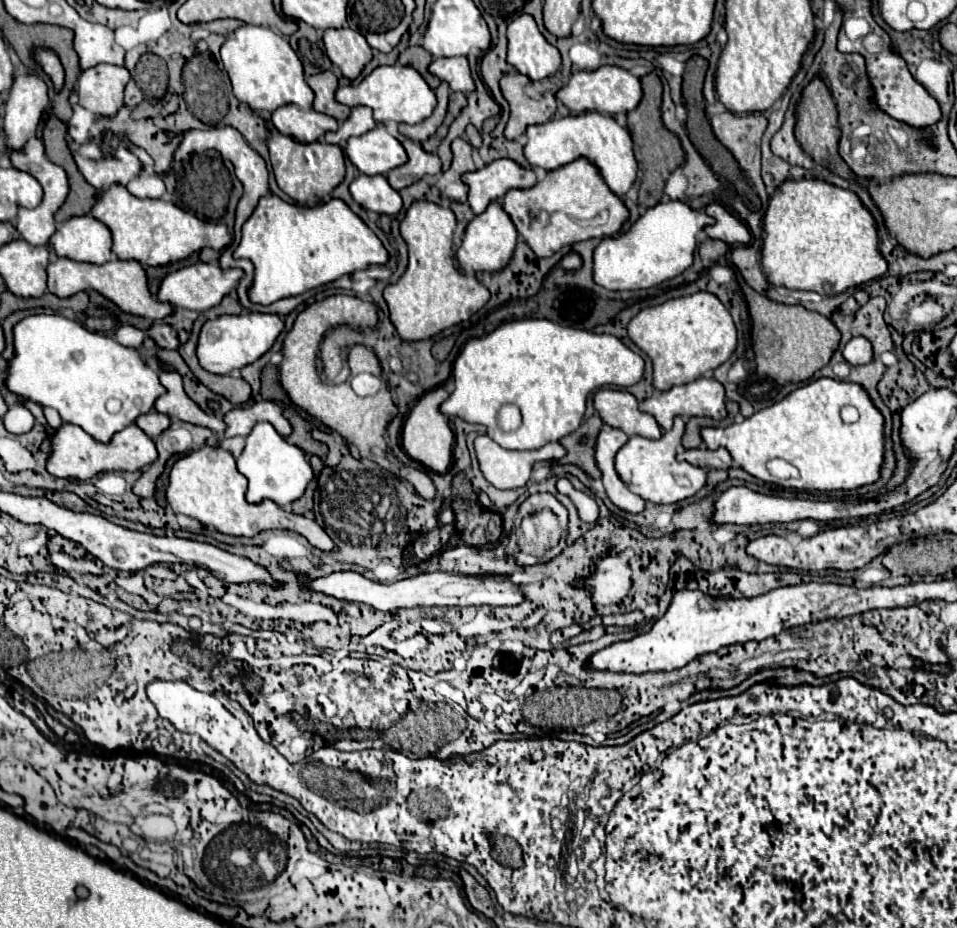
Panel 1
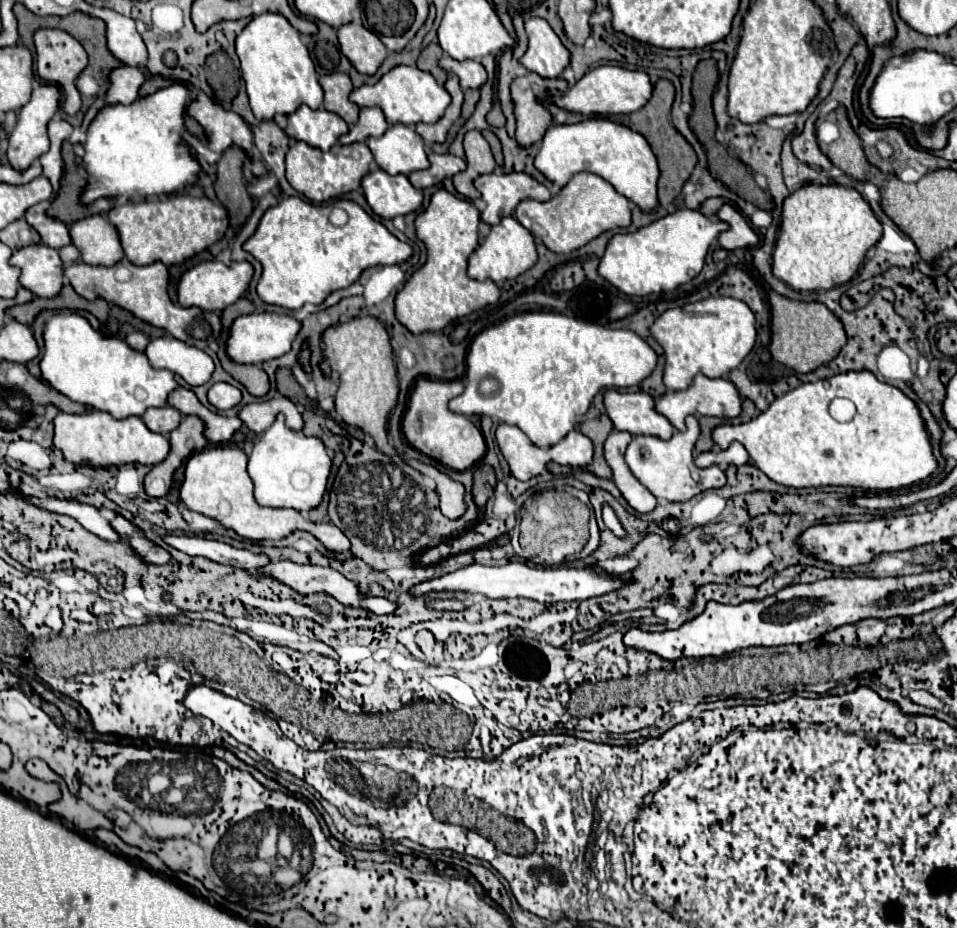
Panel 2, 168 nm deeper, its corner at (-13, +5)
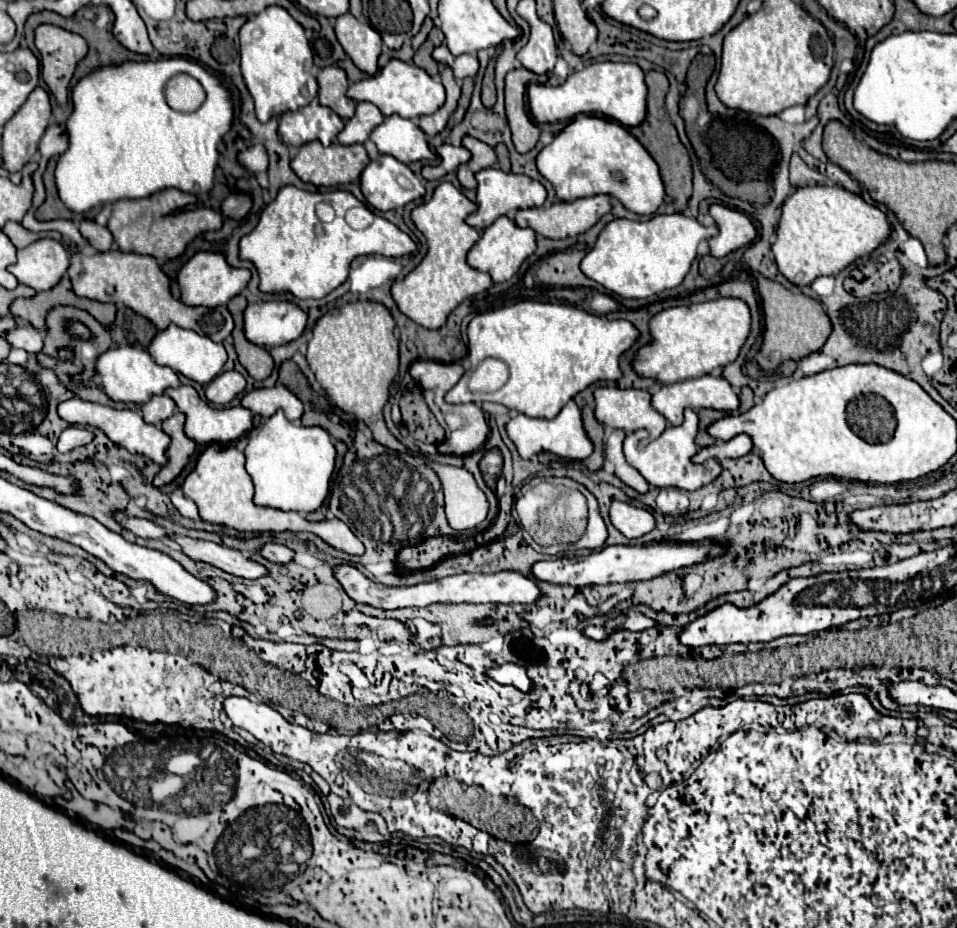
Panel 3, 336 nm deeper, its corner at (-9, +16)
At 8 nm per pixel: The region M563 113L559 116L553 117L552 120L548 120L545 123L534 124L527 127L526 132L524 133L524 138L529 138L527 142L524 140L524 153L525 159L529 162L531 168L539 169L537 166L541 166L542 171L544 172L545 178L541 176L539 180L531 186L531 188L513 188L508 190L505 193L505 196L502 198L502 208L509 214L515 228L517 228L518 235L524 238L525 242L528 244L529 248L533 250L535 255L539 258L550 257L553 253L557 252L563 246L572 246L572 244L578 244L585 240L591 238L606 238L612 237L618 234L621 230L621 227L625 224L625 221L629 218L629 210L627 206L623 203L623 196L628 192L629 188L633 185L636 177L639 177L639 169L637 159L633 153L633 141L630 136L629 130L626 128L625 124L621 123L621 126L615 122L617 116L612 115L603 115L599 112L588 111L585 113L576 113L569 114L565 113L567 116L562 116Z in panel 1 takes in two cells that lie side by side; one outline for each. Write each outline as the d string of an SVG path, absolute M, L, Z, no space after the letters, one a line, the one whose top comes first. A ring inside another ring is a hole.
M588 111L585 113L569 114L567 116L553 117L545 123L534 124L527 127L524 138L525 159L529 162L531 168L542 171L556 170L563 164L568 164L583 156L593 162L605 180L607 186L622 197L633 185L636 177L639 177L637 159L633 153L633 141L629 130L625 124L621 126L615 122L617 116L603 115L599 112Z
M580 156L556 170L544 172L531 188L513 188L502 198L502 208L509 214L518 235L539 258L550 257L563 246L572 246L591 238L618 234L629 218L623 198L607 186L599 168Z

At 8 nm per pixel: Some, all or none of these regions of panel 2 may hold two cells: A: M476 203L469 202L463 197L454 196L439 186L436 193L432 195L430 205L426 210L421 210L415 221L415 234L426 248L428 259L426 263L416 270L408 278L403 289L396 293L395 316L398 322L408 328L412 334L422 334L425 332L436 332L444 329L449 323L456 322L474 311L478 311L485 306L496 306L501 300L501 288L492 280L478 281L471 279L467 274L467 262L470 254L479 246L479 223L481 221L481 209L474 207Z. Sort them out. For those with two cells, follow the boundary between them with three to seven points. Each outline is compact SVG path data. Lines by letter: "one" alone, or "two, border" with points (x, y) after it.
A: one

